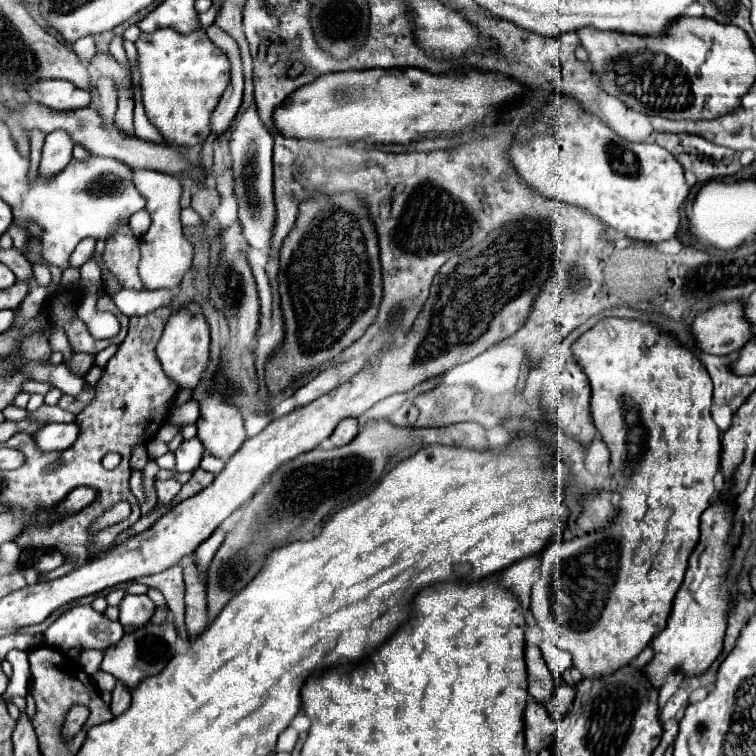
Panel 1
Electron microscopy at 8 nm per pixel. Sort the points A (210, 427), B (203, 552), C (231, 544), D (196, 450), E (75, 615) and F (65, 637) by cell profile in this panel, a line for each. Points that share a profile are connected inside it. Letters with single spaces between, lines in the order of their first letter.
A
B
C
D
E F

